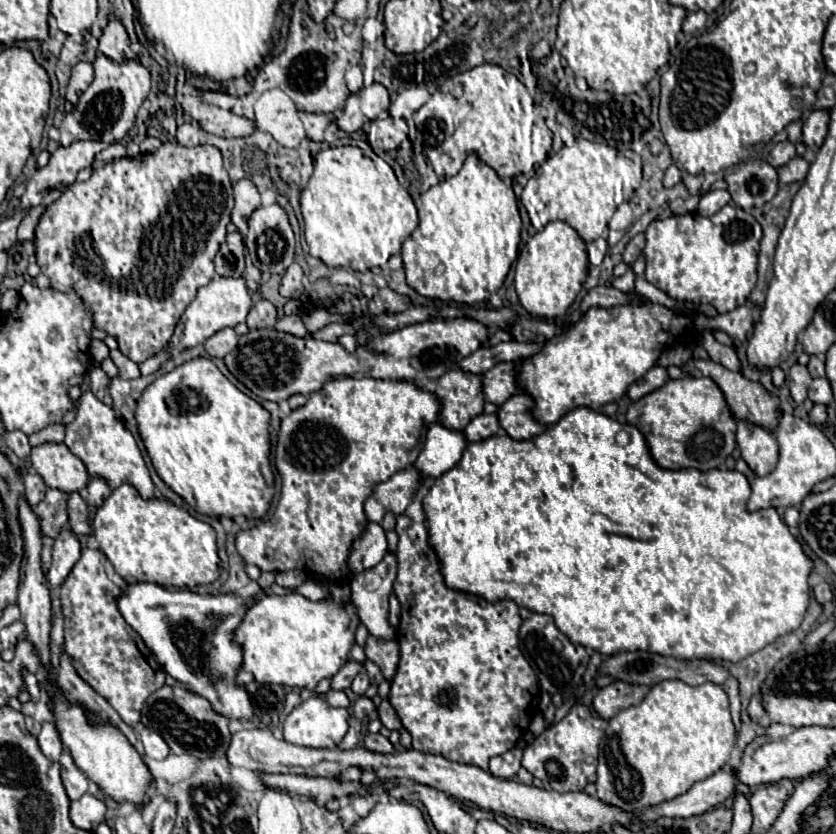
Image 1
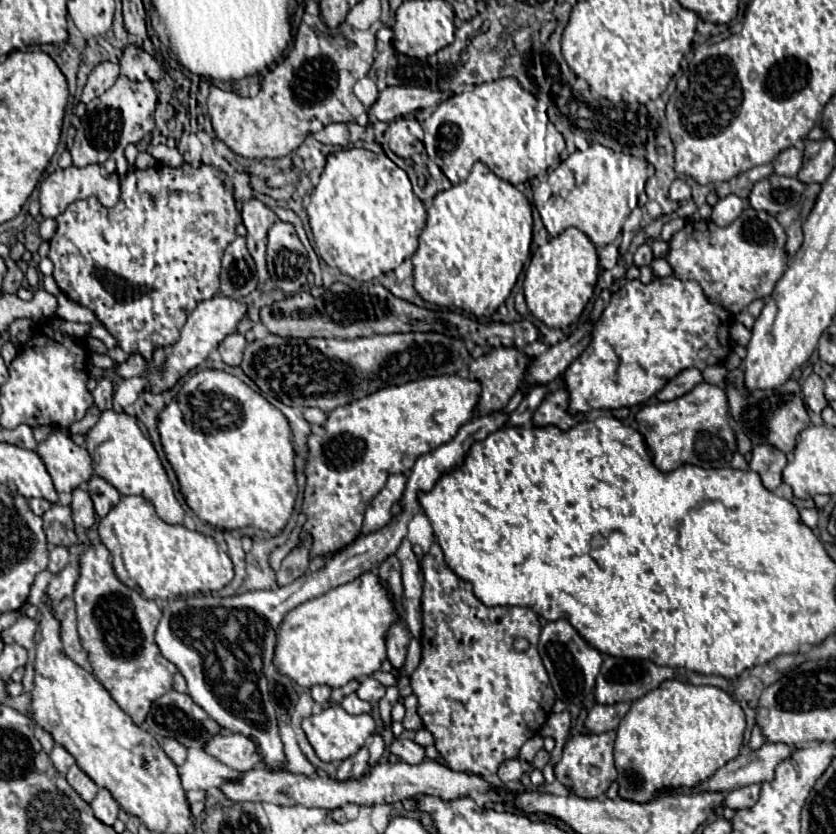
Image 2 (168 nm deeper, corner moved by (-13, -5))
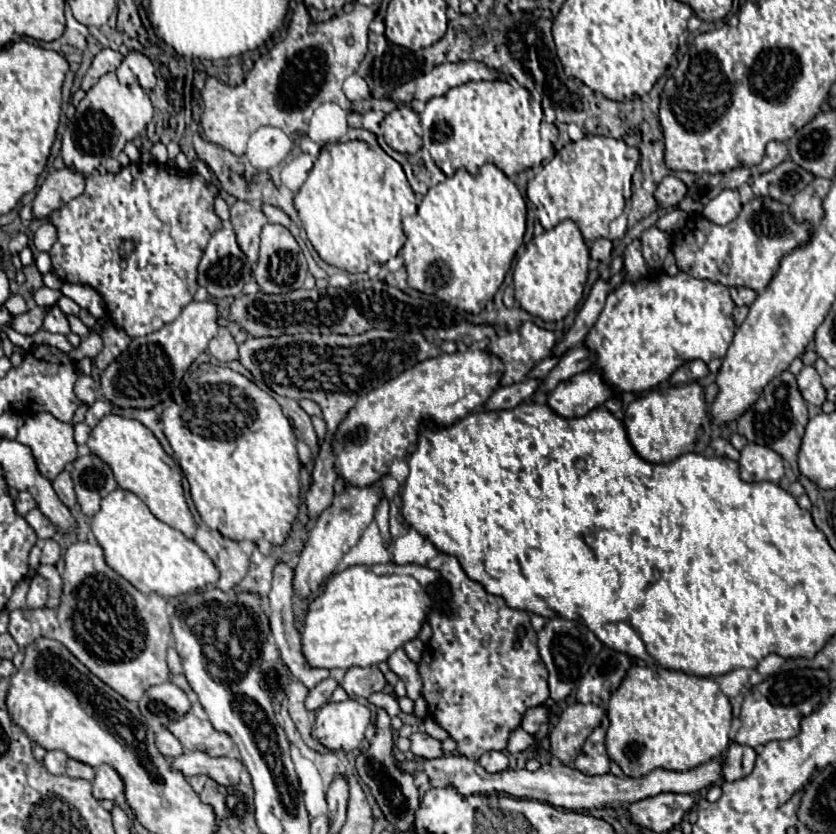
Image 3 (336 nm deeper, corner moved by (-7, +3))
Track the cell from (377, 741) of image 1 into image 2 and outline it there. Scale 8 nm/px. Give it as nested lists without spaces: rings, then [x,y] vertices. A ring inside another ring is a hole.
[[[395,739],[391,745],[389,745],[389,751],[393,755],[397,755],[401,761],[405,763],[421,763],[425,759],[425,749],[417,743],[413,743],[411,739]]]

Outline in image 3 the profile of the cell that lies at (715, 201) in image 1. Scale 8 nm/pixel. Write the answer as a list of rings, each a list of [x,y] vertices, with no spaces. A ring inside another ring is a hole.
[[[723,189],[715,199],[711,199],[703,207],[703,217],[709,219],[711,223],[727,225],[727,223],[731,223],[739,215],[739,211],[741,211],[739,193],[731,191],[731,189]]]

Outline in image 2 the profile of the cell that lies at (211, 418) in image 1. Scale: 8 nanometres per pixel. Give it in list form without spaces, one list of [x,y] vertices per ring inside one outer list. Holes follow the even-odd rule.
[[[203,369],[195,373],[165,407],[165,417],[161,411],[159,435],[165,457],[177,475],[181,493],[201,521],[225,531],[243,529],[249,537],[271,537],[285,527],[297,497],[291,429],[285,415],[249,385],[217,369]]]

